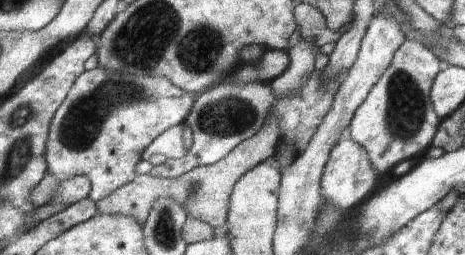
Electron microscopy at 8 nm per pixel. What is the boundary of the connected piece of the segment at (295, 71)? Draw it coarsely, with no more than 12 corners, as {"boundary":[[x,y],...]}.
{"boundary":[[319,46],[288,49],[291,67],[269,82],[277,99],[295,97],[316,73]]}

